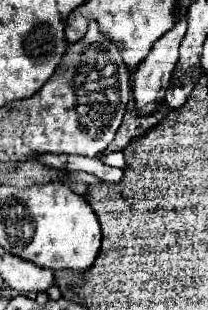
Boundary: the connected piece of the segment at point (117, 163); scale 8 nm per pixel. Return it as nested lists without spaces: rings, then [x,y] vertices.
[[[114,151],[114,153],[104,153],[104,155],[100,155],[100,159],[104,161],[104,163],[108,163],[108,165],[112,165],[112,167],[120,167],[120,169],[124,169],[126,167],[126,159],[124,159],[124,153],[120,153],[120,151]]]

